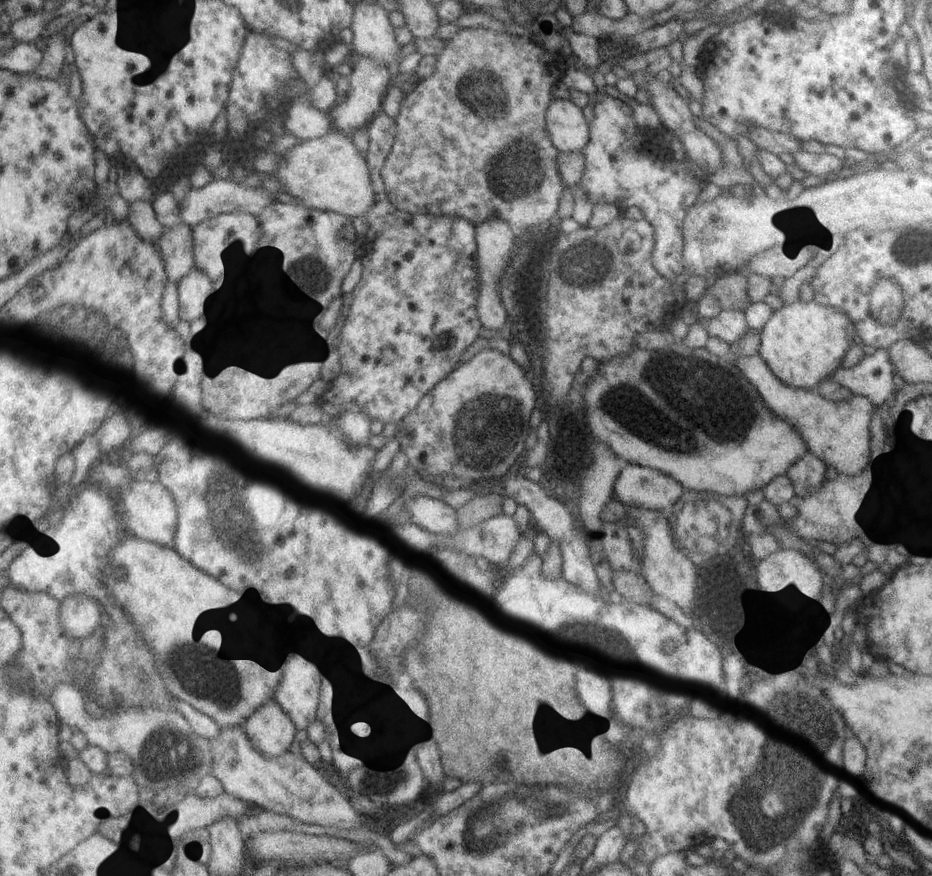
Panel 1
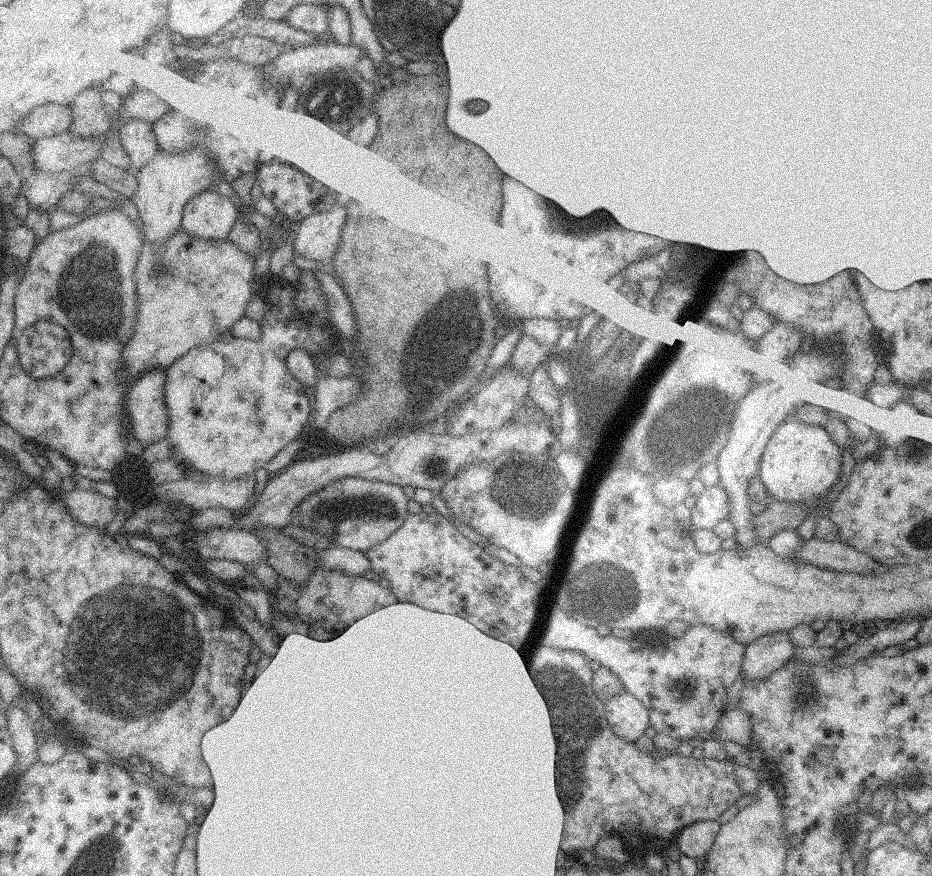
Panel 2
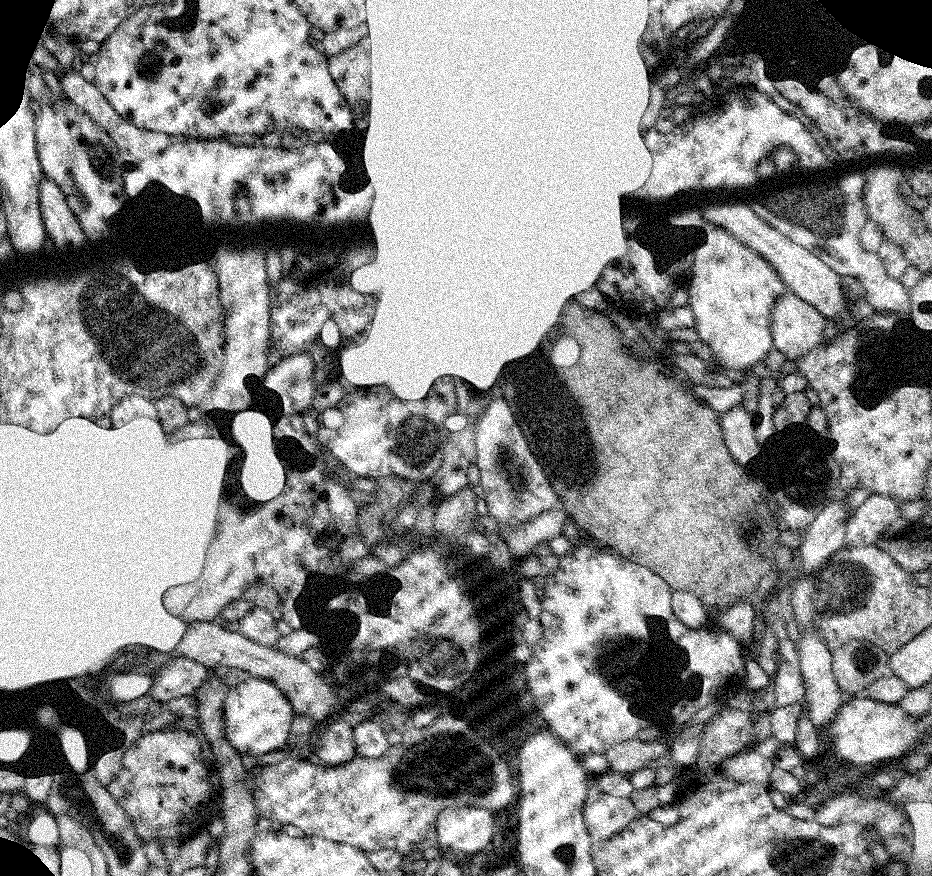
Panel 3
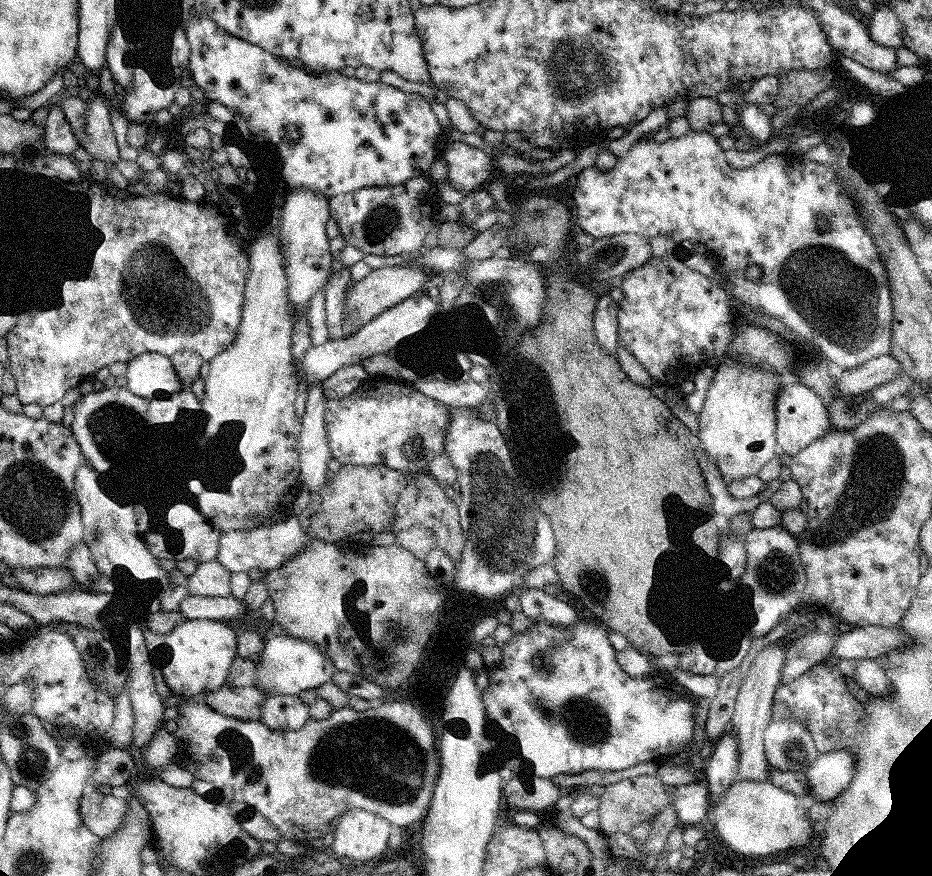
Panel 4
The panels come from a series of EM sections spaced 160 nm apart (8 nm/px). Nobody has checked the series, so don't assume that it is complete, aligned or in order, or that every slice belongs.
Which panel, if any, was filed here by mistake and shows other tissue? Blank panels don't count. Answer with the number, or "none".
none

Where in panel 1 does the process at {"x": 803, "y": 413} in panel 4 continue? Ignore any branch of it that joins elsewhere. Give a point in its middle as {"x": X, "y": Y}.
{"x": 270, "y": 732}

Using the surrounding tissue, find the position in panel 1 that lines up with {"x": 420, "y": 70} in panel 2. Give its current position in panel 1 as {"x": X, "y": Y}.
{"x": 493, "y": 774}

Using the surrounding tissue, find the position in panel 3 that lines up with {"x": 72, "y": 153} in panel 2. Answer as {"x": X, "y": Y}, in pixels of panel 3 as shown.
{"x": 925, "y": 245}

